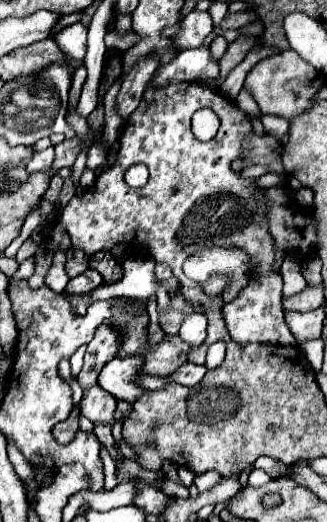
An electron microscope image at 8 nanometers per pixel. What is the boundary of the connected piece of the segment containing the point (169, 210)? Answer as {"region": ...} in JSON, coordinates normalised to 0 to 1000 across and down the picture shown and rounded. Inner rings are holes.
{"region":[[[462,157],[431,188],[431,199],[419,203],[413,218],[382,230],[376,253],[370,253],[370,276],[358,291],[352,314],[309,330],[291,345],[291,360],[260,364],[248,375],[223,375],[199,398],[187,398],[187,410],[174,414],[174,429],[199,437],[211,448],[217,471],[235,479],[254,479],[266,490],[284,490],[309,479],[333,479],[358,467],[382,467],[401,490],[443,490],[462,494],[474,506],[505,506],[529,517],[529,525],[554,536],[554,548],[566,536],[560,525],[560,502],[609,487],[621,475],[682,471],[682,475],[731,475],[768,490],[780,502],[780,525],[719,575],[694,579],[682,586],[682,609],[694,636],[719,655],[755,659],[755,655],[823,655],[823,659],[884,659],[902,663],[908,648],[884,632],[872,605],[865,605],[865,582],[859,582],[859,556],[865,556],[865,533],[841,517],[841,464],[823,448],[823,395],[810,364],[792,360],[780,349],[786,341],[743,341],[737,330],[713,330],[706,314],[725,303],[749,299],[743,272],[774,261],[774,241],[749,215],[700,192],[688,180],[627,169],[621,161],[578,161],[560,157],[547,165],[480,165]],[[645,207],[670,222],[676,245],[639,272],[609,272],[584,253],[584,222],[615,211]],[[407,314],[443,314],[456,322],[456,345],[431,360],[401,360],[382,349],[382,330]]]}

